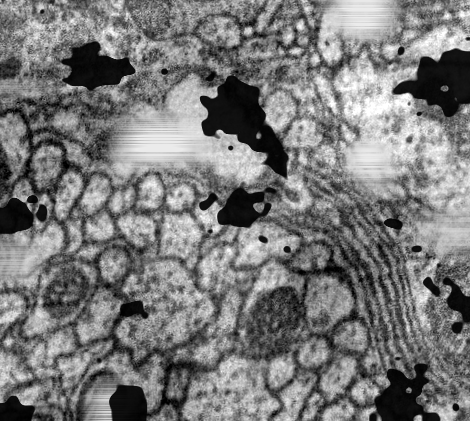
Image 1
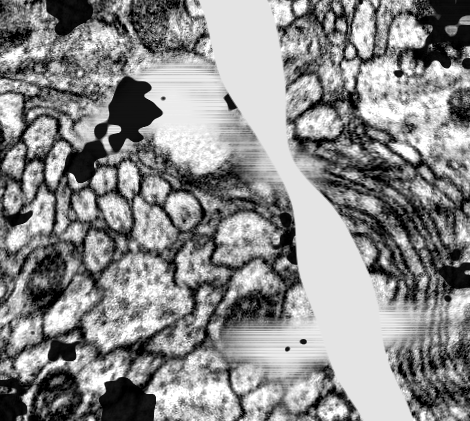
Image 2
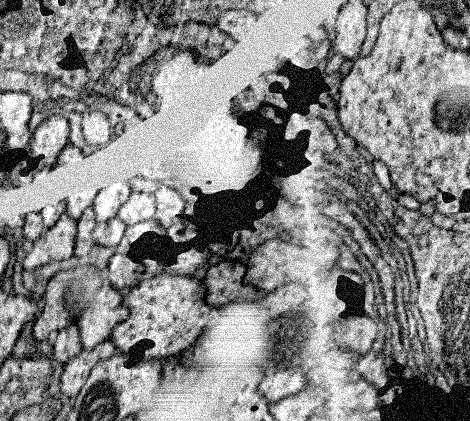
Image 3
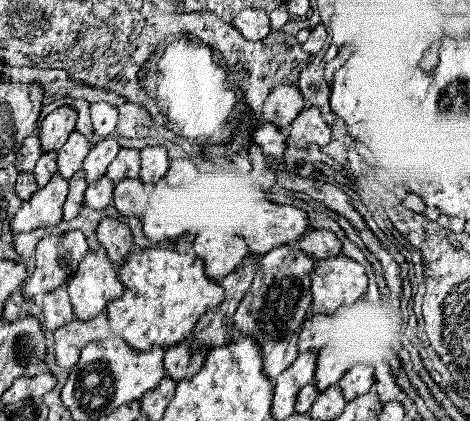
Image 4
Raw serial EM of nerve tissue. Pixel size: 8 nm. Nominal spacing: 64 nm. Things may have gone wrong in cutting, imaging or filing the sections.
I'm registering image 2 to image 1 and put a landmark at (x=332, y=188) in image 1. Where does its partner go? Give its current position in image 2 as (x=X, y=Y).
(x=363, y=185)

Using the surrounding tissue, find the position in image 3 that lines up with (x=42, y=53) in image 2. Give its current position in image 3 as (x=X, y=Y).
(x=48, y=46)

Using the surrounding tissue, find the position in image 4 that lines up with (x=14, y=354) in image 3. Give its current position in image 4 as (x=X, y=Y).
(x=0, y=323)

